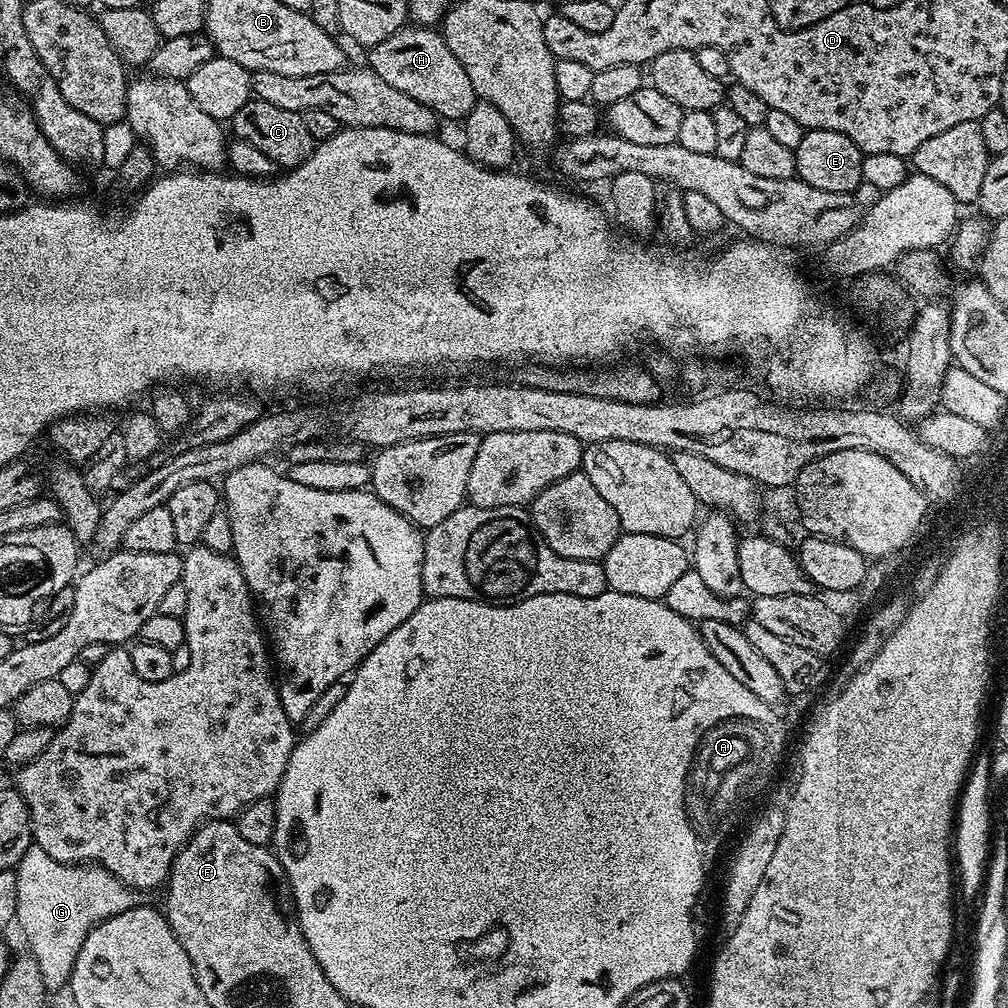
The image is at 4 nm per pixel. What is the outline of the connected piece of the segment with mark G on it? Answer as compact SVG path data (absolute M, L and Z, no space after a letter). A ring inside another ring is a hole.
M33 844L20 859L15 869L18 878L18 904L28 904L38 912L16 922L17 929L28 942L31 959L38 956L70 956L76 961L86 934L106 918L137 907L137 893L114 878L99 865L58 863L41 847ZM76 880L76 884L68 884Z

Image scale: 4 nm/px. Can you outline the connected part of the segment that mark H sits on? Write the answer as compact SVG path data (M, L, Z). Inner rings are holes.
M405 26L399 28L390 38L382 38L372 48L367 49L367 67L383 78L394 90L402 90L402 94L410 94L414 102L422 102L422 106L430 106L437 117L448 120L463 121L465 116L477 102L474 85L462 62L454 58L450 46L446 46L443 35L432 26Z

